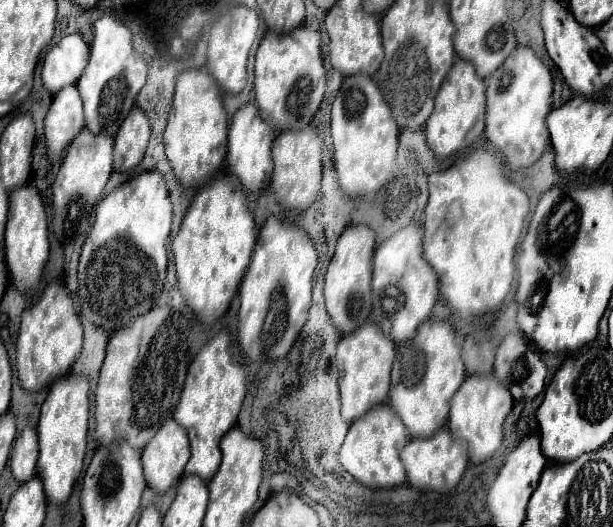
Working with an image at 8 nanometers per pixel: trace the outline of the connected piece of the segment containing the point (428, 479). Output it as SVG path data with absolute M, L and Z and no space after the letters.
M444 426L430 438L412 438L406 444L406 448L402 450L402 462L406 464L406 476L408 476L408 484L412 488L440 490L444 486L448 488L448 486L454 486L460 482L460 478L468 466L468 456L466 456L466 448L462 448L462 444L458 444L458 440L454 440L452 432Z

